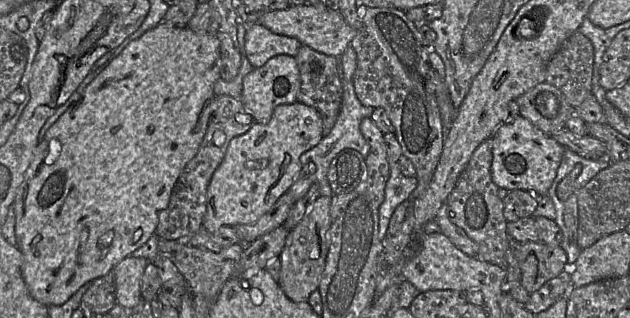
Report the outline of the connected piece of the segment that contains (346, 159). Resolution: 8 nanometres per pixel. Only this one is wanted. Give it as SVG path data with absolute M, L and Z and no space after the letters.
M341 151L331 162L328 169L328 182L333 195L353 191L366 174L364 157L357 151Z

